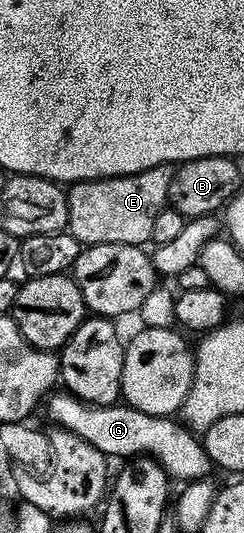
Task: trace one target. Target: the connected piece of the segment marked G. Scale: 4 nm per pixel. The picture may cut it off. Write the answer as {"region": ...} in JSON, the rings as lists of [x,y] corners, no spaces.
{"region":[[[66,391],[48,396],[45,409],[46,405],[47,413],[56,426],[71,430],[81,439],[87,440],[108,459],[130,459],[140,455],[151,457],[166,471],[168,478],[180,477],[180,482],[183,483],[202,481],[210,474],[207,472],[212,472],[213,466],[209,455],[203,449],[202,440],[180,424],[174,416],[145,414],[126,403],[91,405]]]}

